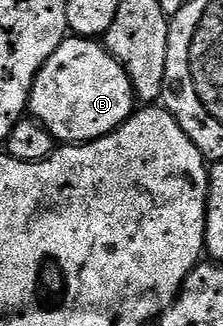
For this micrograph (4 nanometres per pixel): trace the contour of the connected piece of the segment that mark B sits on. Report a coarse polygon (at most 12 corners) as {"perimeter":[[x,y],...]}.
{"perimeter":[[66,36],[28,112],[57,143],[114,133],[135,112],[104,44]]}

